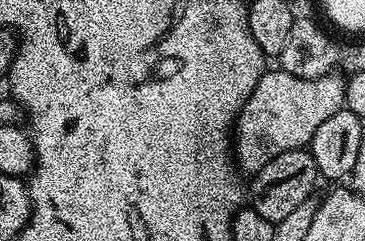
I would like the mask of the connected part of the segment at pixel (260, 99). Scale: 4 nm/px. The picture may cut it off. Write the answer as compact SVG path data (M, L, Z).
M268 68L254 92L244 101L244 107L236 116L234 127L234 158L241 171L254 176L274 156L282 156L282 152L305 149L311 143L314 132L334 112L345 109L345 79L333 72L318 79L302 79L292 76L281 68Z

